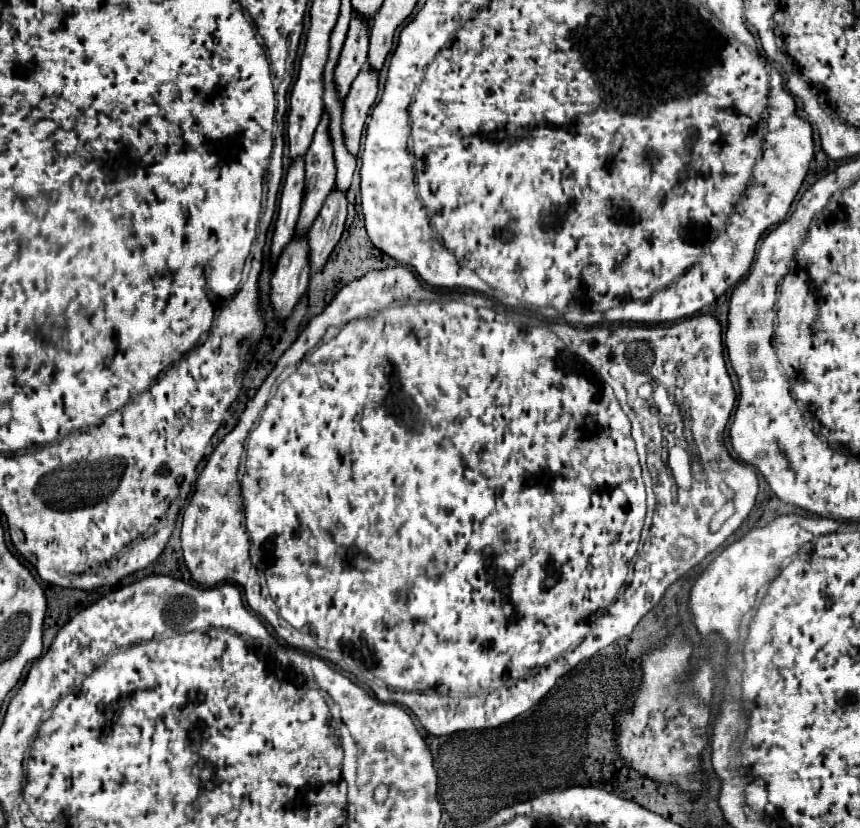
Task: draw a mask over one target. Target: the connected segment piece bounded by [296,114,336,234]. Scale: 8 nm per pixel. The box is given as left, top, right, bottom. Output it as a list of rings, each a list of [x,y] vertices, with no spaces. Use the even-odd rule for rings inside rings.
[[[322,114],[320,126],[316,128],[312,146],[306,154],[306,190],[300,220],[296,224],[298,234],[310,230],[316,214],[322,208],[324,198],[334,186],[334,178],[336,162],[332,154],[332,138],[328,138],[328,114]]]

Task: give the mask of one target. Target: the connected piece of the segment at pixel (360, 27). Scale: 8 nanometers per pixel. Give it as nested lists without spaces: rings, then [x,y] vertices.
[[[356,18],[350,20],[350,30],[340,54],[340,62],[336,66],[336,86],[340,90],[340,96],[344,98],[348,94],[348,88],[352,80],[356,78],[358,70],[366,64],[368,60],[368,26],[364,22],[354,22]]]

